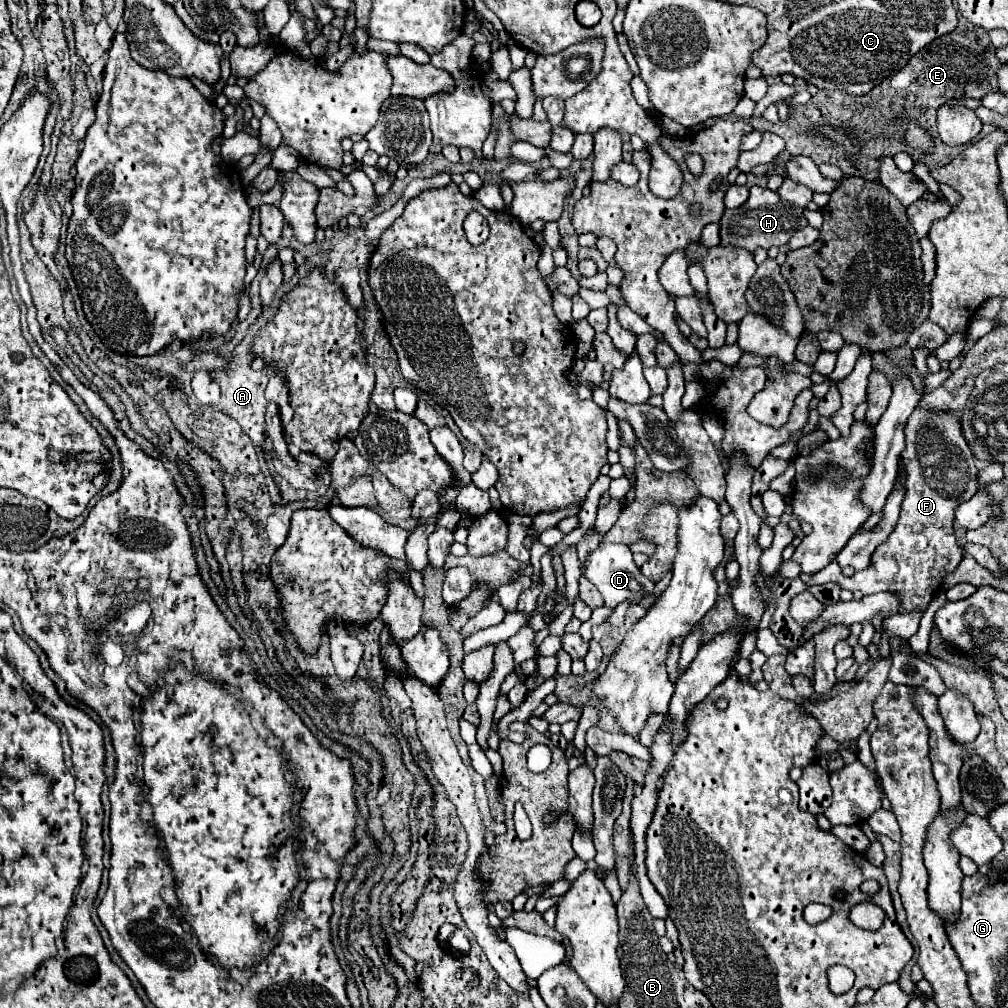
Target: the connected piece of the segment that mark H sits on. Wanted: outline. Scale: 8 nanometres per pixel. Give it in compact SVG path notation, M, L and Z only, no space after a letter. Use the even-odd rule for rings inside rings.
M752 187L750 197L744 203L744 207L738 209L726 209L720 221L720 245L734 245L744 247L754 253L754 249L764 247L782 247L788 243L788 239L802 227L806 227L808 221L804 219L802 207L792 207L792 203L784 203L778 193L766 189L766 187Z

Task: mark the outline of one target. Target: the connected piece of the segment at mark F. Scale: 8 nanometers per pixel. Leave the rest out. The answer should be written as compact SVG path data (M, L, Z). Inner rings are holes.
M916 407L916 411L908 417L906 423L906 447L902 451L902 463L908 471L908 481L906 481L906 497L902 503L900 519L894 531L890 533L888 541L876 547L872 555L872 565L860 573L854 573L852 577L838 577L838 585L848 591L860 591L862 595L874 595L880 591L894 591L900 595L900 611L898 613L908 613L908 611L926 611L930 605L932 597L938 593L942 577L952 573L958 563L962 561L962 547L958 545L958 539L954 535L954 511L960 503L968 501L976 491L978 491L978 469L976 469L976 459L968 447L968 443L962 437L960 421L956 413L952 411L932 411L930 407Z

